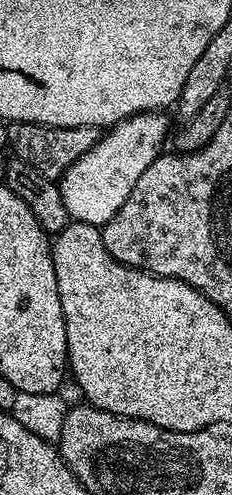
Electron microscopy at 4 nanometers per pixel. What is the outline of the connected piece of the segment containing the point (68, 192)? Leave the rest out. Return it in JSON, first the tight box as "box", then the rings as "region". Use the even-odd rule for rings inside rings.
{"box":[60,110,172,226],"region":[[[159,110],[156,112],[141,112],[115,124],[105,134],[99,135],[96,146],[88,150],[62,175],[60,187],[64,206],[68,206],[71,221],[80,224],[93,224],[101,226],[107,224],[124,206],[128,194],[132,194],[132,186],[140,179],[140,174],[152,166],[157,156],[163,155],[162,143],[167,143],[171,135],[172,126],[166,121],[167,113]]]}

